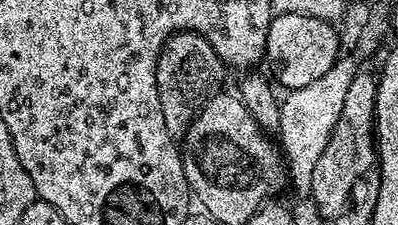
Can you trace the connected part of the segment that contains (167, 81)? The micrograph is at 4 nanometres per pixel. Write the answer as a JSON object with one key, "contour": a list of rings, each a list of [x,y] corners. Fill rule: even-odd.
{"contour":[[[175,32],[165,42],[161,54],[157,58],[157,98],[161,98],[161,114],[165,114],[165,126],[169,134],[176,138],[186,136],[195,116],[214,96],[224,91],[223,83],[229,75],[222,58],[213,50],[213,46],[201,34],[196,32]]]}

